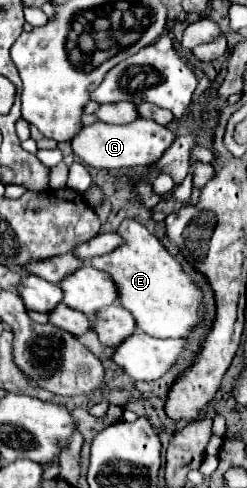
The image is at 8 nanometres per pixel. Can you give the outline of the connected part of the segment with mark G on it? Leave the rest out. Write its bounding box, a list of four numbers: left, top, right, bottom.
[71,118,175,172]

